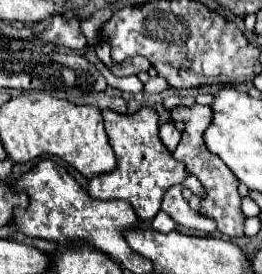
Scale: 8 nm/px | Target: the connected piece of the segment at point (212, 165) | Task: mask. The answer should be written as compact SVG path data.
M193 105L191 109L187 107L175 107L169 111L171 117L183 117L185 123L189 123L189 143L179 143L177 151L173 151L173 157L185 163L187 173L195 175L207 189L207 199L201 199L201 211L207 217L213 217L217 221L217 227L221 233L229 235L229 237L241 237L243 235L243 221L245 215L241 211L241 195L237 193L237 181L235 175L223 165L223 161L213 155L211 151L207 151L207 147L201 143L201 135L205 133L207 125L211 123L211 107L209 105Z

